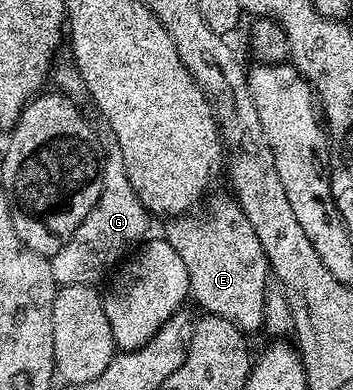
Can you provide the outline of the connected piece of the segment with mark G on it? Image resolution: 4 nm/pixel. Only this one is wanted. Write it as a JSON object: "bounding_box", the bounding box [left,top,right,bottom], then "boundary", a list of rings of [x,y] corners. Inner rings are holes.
{"bounding_box":[50,146,149,285],"boundary":[[[114,146],[108,148],[103,162],[101,198],[97,198],[93,210],[85,214],[85,222],[77,226],[73,238],[65,242],[65,246],[57,255],[50,257],[56,285],[98,285],[100,283],[98,280],[107,271],[110,273],[128,255],[127,248],[134,249],[148,235],[146,232],[149,213],[141,202],[137,190],[133,190],[133,182],[129,182],[129,174],[125,174],[125,162],[121,158],[121,150]]]}

